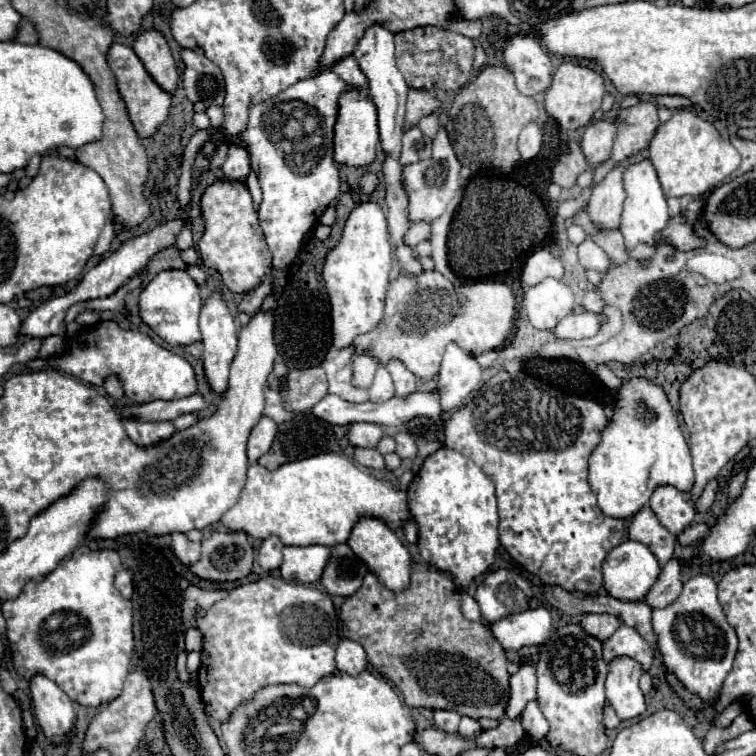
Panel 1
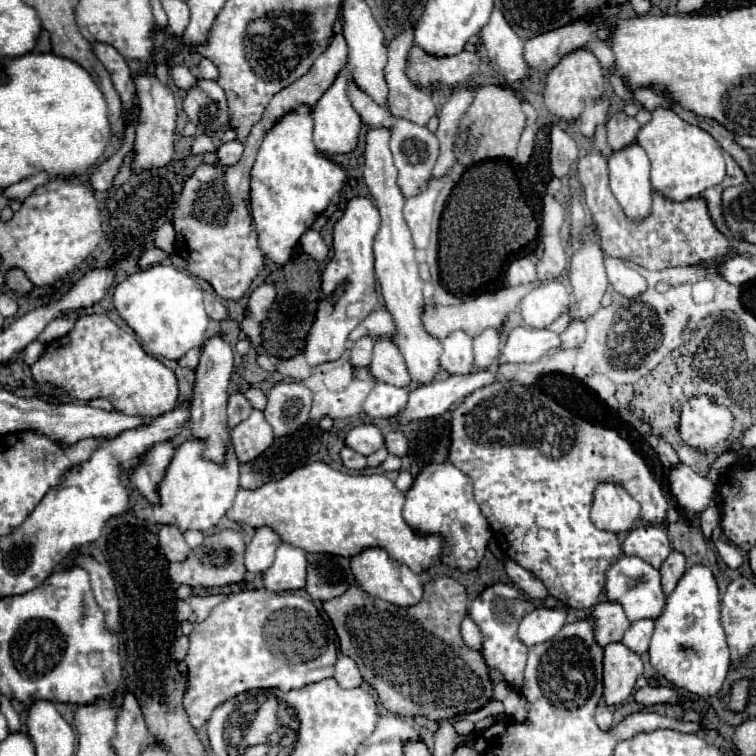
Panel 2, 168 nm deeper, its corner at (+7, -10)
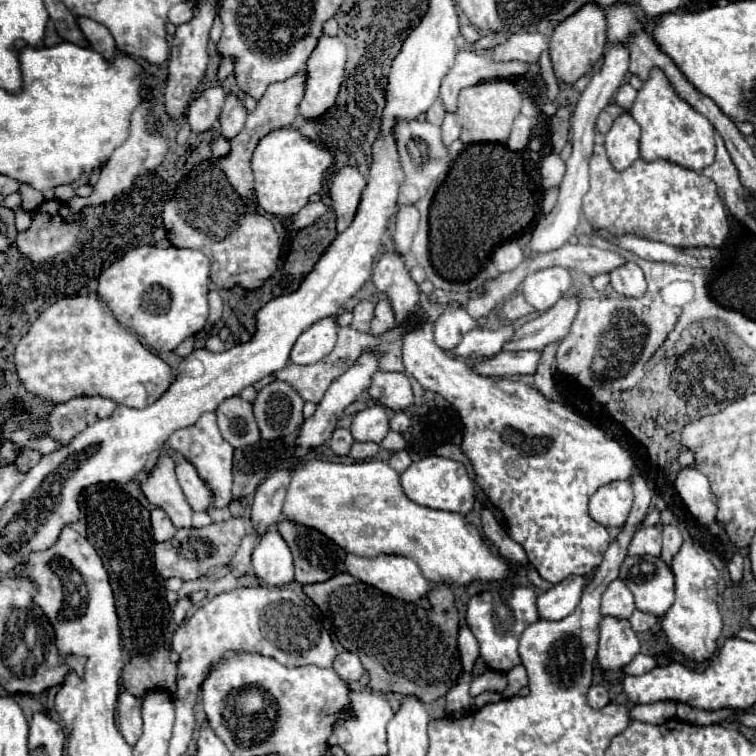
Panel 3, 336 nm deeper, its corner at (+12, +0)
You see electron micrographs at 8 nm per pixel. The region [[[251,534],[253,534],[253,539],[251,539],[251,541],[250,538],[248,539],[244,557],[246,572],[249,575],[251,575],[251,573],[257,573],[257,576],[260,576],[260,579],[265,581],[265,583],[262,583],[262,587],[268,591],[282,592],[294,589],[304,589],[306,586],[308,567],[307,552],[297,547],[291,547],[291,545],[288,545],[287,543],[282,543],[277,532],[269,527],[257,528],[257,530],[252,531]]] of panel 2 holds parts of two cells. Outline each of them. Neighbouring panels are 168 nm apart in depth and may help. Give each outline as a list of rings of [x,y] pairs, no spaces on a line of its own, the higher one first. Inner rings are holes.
[[[269,527],[257,528],[252,531],[253,539],[246,544],[244,563],[246,572],[260,576],[273,565],[277,548],[282,545],[280,536]]]
[[[282,543],[277,548],[273,565],[260,575],[260,579],[265,581],[262,587],[273,592],[304,589],[307,567],[307,552]]]

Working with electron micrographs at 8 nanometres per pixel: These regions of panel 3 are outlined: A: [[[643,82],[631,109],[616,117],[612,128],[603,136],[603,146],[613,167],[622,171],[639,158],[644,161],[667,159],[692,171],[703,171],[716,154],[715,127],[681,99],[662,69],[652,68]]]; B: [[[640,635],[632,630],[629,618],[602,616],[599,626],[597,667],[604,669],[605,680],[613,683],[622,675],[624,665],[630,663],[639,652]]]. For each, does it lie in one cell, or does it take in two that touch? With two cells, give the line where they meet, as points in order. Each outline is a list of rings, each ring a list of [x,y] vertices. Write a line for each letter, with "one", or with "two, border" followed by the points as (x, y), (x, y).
A: two, border (630, 110), (631, 116), (639, 124), (640, 128), (640, 157)
B: one

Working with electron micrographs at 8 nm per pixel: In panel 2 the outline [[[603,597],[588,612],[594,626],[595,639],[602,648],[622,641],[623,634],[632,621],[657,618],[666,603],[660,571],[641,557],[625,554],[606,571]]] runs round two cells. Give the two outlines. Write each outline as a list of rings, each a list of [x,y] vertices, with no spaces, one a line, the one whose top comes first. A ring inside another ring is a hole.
[[[625,554],[606,571],[603,597],[610,603],[620,604],[630,622],[657,618],[666,603],[660,571],[643,561],[641,557]]]
[[[605,598],[597,602],[588,612],[594,626],[594,636],[602,648],[622,641],[625,630],[631,622],[625,616],[620,604],[610,603]]]

